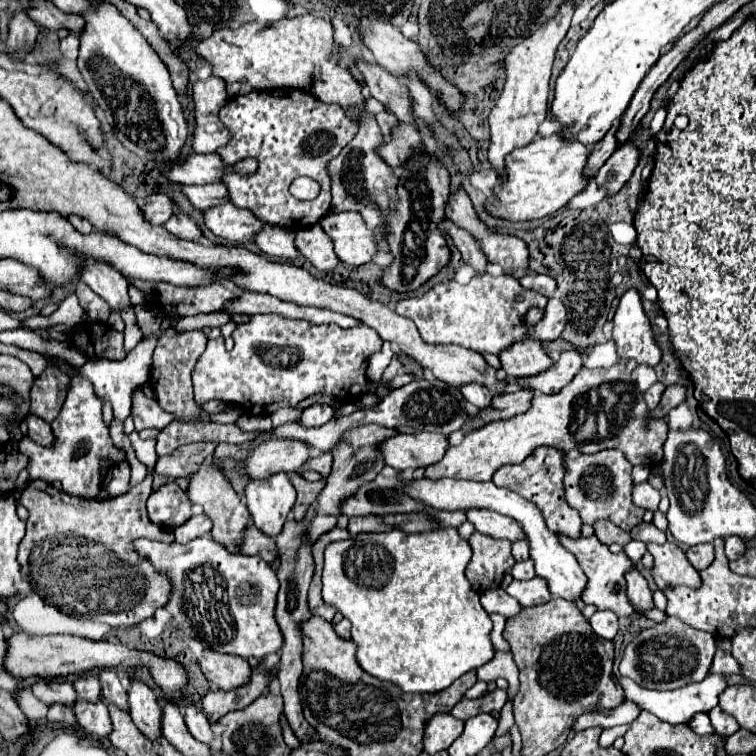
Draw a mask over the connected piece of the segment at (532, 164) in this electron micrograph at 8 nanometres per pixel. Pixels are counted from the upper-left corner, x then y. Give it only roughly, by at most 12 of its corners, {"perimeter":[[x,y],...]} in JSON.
{"perimeter":[[536,137],[506,157],[486,213],[532,221],[584,189],[590,149]]}

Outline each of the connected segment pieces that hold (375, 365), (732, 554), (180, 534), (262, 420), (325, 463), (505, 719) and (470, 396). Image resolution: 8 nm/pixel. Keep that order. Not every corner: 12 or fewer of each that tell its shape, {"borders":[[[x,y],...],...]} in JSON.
{"borders":[[[384,341],[381,350],[371,357],[367,378],[380,382],[394,353]],[[728,537],[724,553],[728,561],[742,557],[744,541]],[[194,515],[174,529],[176,543],[188,543],[212,531],[210,517]],[[243,414],[236,425],[244,431],[272,429],[270,417]],[[320,453],[308,467],[328,477],[332,471],[332,453]],[[512,701],[504,705],[499,725],[494,737],[508,733],[512,717]],[[478,383],[460,385],[466,401],[478,409],[490,405],[492,395]]]}

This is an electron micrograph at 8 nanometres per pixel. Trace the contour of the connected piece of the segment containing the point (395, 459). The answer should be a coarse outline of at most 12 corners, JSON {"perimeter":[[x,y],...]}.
{"perimeter":[[398,433],[378,451],[388,467],[406,471],[440,461],[442,433]]}

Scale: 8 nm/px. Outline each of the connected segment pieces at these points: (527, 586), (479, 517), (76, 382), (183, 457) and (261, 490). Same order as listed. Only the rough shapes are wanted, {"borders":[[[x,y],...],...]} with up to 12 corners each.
{"borders":[[[540,577],[512,581],[506,593],[522,607],[548,603],[552,597]],[[468,509],[466,517],[484,535],[524,539],[520,525],[488,509]],[[70,375],[50,447],[26,449],[30,479],[96,497],[102,461],[126,461],[88,379]],[[188,443],[156,463],[156,475],[186,477],[216,443]],[[286,473],[250,479],[254,525],[276,537],[296,501]]]}

